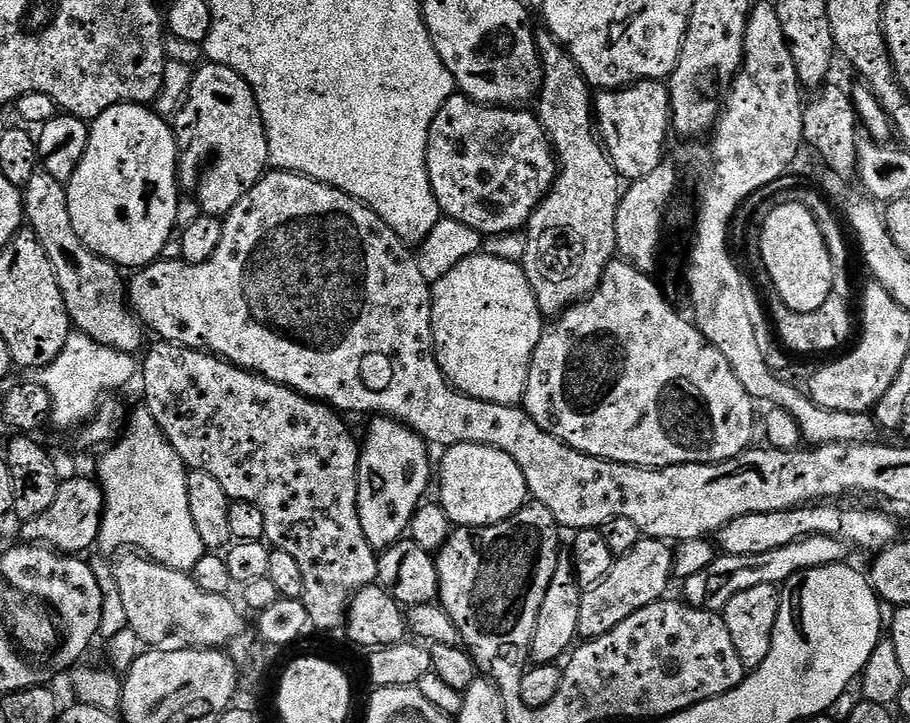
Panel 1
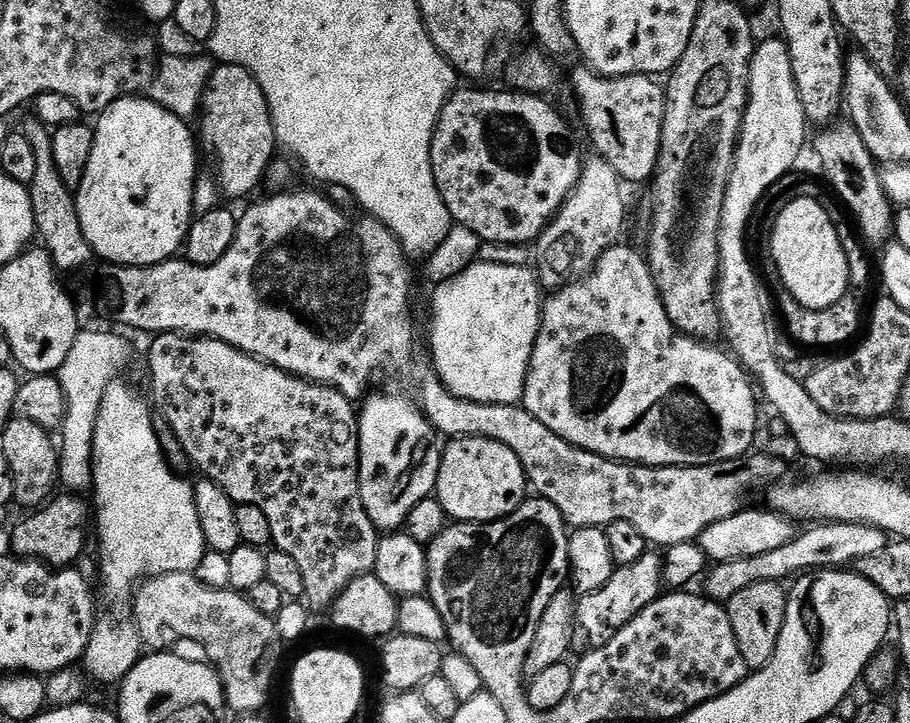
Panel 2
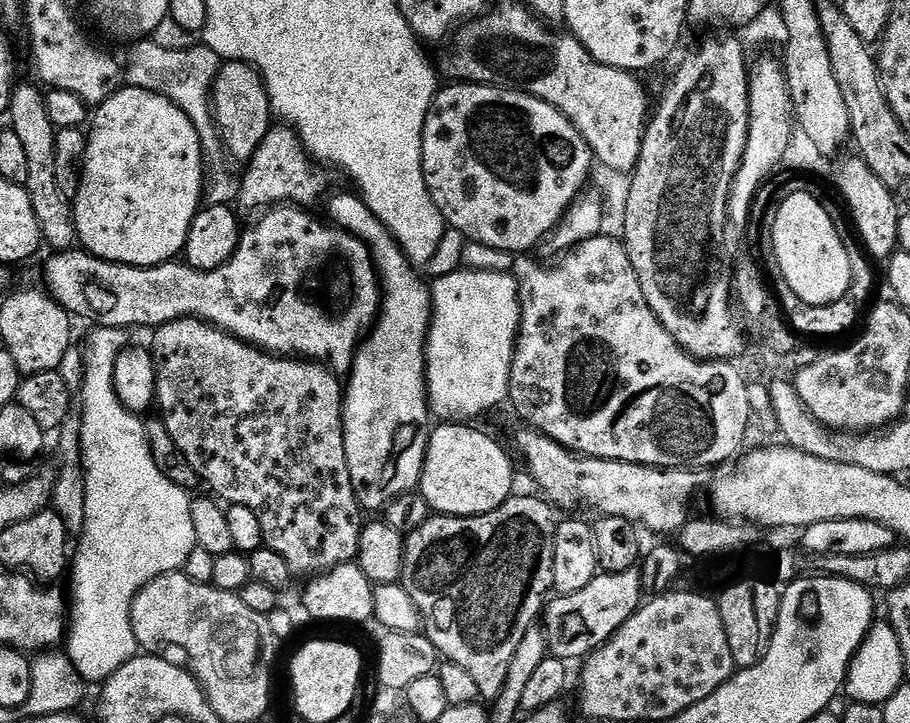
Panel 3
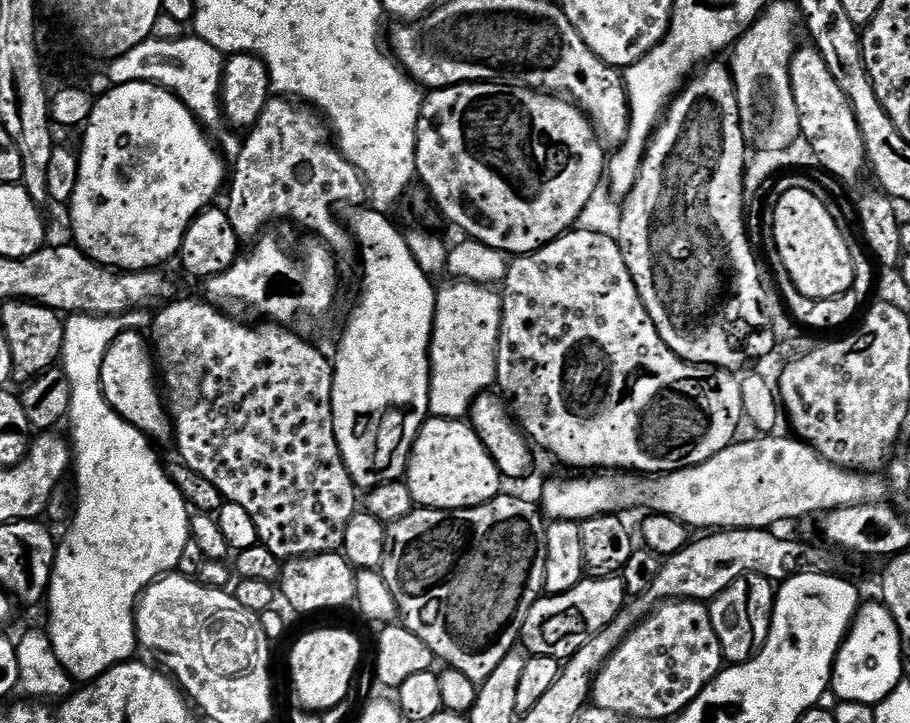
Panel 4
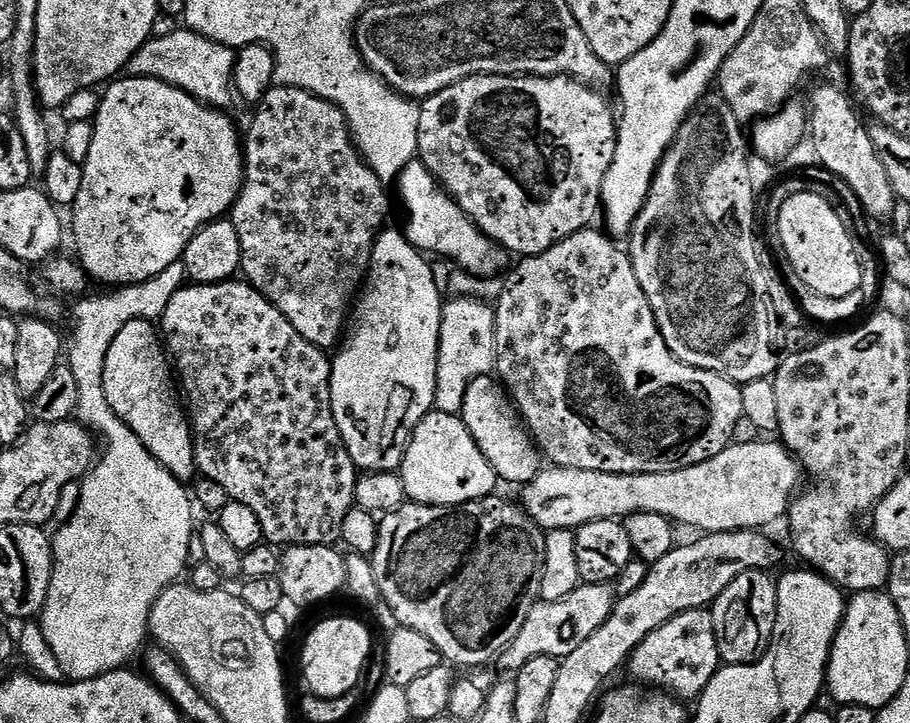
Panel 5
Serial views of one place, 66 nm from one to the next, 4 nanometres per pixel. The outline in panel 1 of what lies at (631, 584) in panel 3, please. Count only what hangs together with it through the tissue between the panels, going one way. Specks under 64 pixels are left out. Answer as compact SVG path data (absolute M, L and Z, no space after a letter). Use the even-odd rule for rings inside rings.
M641 538L632 550L624 554L624 564L616 564L606 574L606 578L598 586L587 589L580 597L580 631L584 640L597 640L602 634L610 634L614 626L626 622L630 614L650 606L654 602L665 599L669 595L668 583L673 583L673 553L674 548L669 541Z

